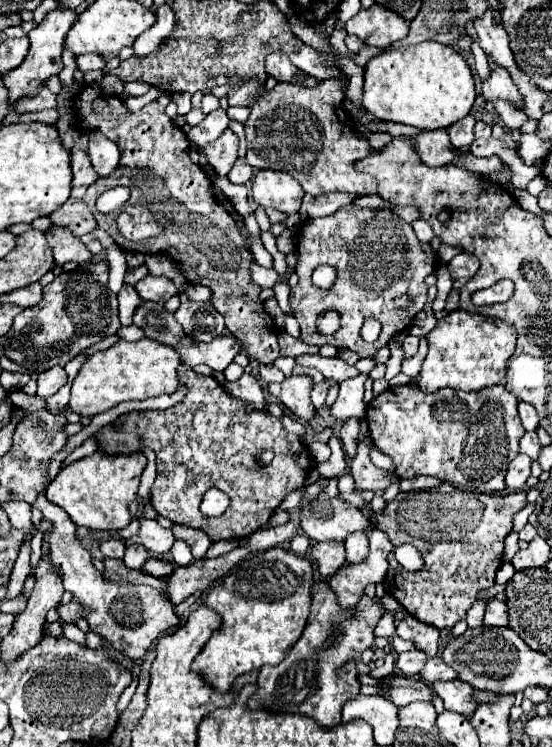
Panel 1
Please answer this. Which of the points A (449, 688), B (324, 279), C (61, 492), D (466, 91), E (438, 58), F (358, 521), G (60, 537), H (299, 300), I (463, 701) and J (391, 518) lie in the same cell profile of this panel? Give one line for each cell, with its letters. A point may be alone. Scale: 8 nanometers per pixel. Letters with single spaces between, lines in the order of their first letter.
A I
B
C
D E
F
G
H
J

